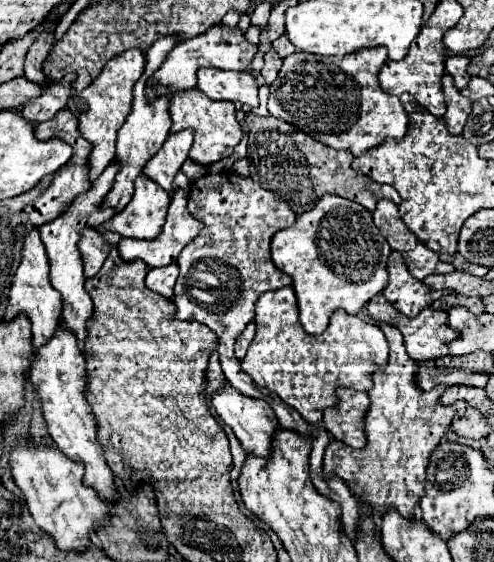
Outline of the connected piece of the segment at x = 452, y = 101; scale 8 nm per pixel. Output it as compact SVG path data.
M444 74L444 78L442 78L442 92L444 92L444 100L446 100L444 122L450 130L450 134L462 134L464 122L472 110L472 102L458 92L450 74Z

